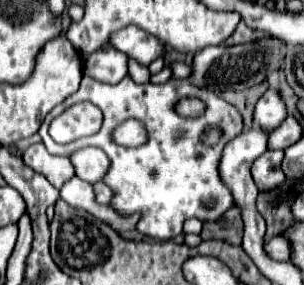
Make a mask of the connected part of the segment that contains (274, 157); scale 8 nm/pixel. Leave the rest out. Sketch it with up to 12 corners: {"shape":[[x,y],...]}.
{"shape":[[266,151],[252,163],[260,193],[286,179],[280,169],[284,151]]}

